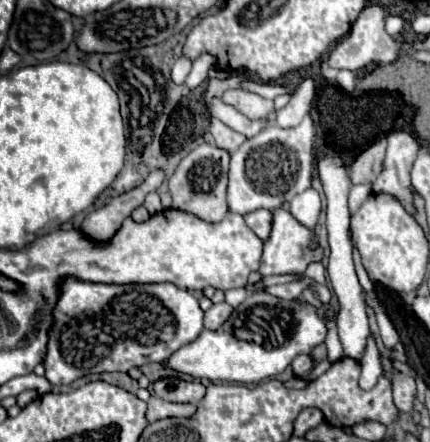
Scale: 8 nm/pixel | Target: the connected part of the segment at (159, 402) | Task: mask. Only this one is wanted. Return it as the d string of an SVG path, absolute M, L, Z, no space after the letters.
M151 397L147 401L147 421L159 421L167 417L191 417L195 413L195 405L181 405L181 403L169 403L159 397Z

